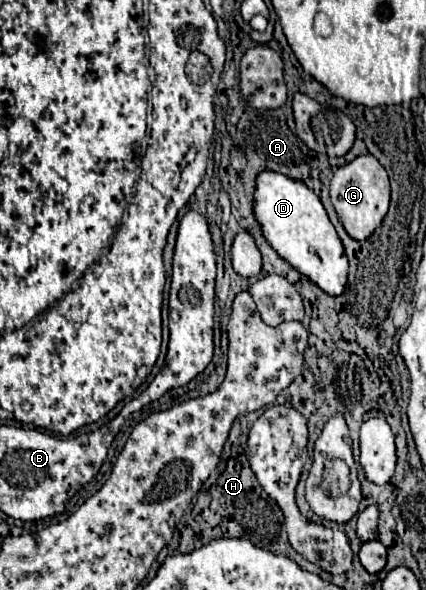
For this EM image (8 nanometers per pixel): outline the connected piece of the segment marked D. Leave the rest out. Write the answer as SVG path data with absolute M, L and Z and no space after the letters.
M261 171L255 177L253 213L261 225L267 243L293 265L301 275L313 281L327 295L341 295L347 283L347 257L343 243L327 217L321 199L299 179L287 177L277 171Z

